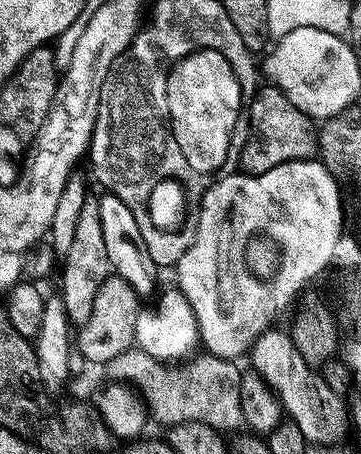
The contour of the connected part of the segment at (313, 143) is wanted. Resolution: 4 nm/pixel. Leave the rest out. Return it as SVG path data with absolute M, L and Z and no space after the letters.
M271 83L265 84L266 86L264 89L261 89L261 87L255 89L255 98L252 101L252 105L249 108L250 110L250 118L251 118L251 129L248 136L245 138L245 140L242 142L243 149L240 148L238 150L238 168L242 170L242 172L245 173L253 173L253 174L260 174L264 173L265 171L273 171L273 167L281 167L281 163L289 163L290 161L306 161L308 159L314 158L316 154L319 153L319 138L317 136L317 125L314 120L311 120L310 117L307 117L305 114L303 114L301 111L297 109L289 101L287 98L287 95L282 92L280 89L276 89L275 86Z

